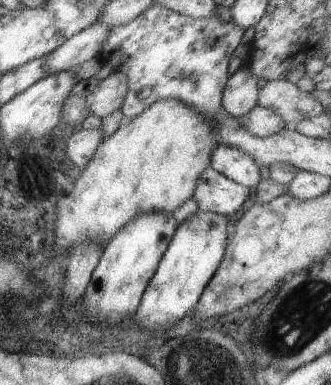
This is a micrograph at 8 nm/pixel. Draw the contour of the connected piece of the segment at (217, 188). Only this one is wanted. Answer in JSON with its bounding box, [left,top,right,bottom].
[193,168,249,218]

